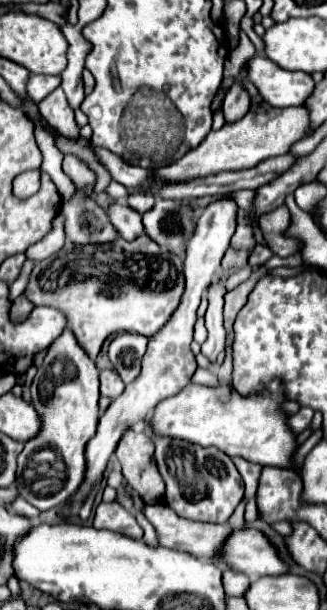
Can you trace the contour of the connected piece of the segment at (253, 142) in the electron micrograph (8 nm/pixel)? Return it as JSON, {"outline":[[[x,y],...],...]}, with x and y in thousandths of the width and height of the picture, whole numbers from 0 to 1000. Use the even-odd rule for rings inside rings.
{"outline":[[[804,166],[774,169],[743,195],[725,195],[719,202],[688,202],[670,215],[645,215],[602,244],[584,244],[523,270],[480,277],[474,287],[517,297],[566,297],[566,293],[627,290],[676,280],[761,277],[798,267],[804,261],[884,251],[884,244],[908,231],[933,228],[945,215],[951,215],[951,195],[933,175],[847,179],[847,175],[817,175],[817,169]]]}

